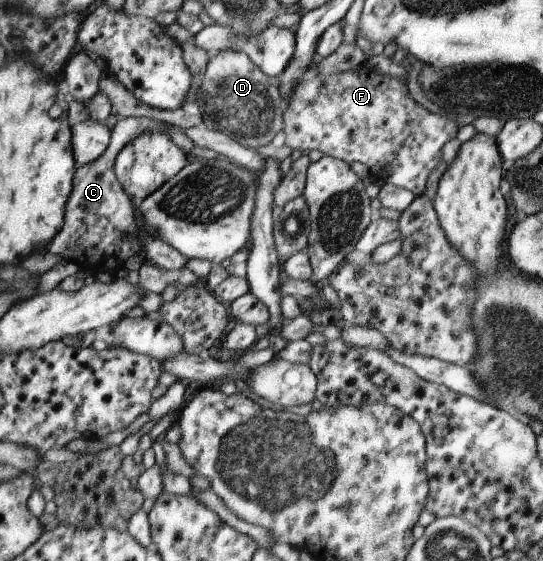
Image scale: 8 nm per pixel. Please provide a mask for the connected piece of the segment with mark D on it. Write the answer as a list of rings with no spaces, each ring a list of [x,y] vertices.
[[[223,49],[209,59],[199,86],[197,104],[203,125],[221,131],[243,147],[259,149],[283,129],[283,101],[278,79],[266,76],[239,50]]]

